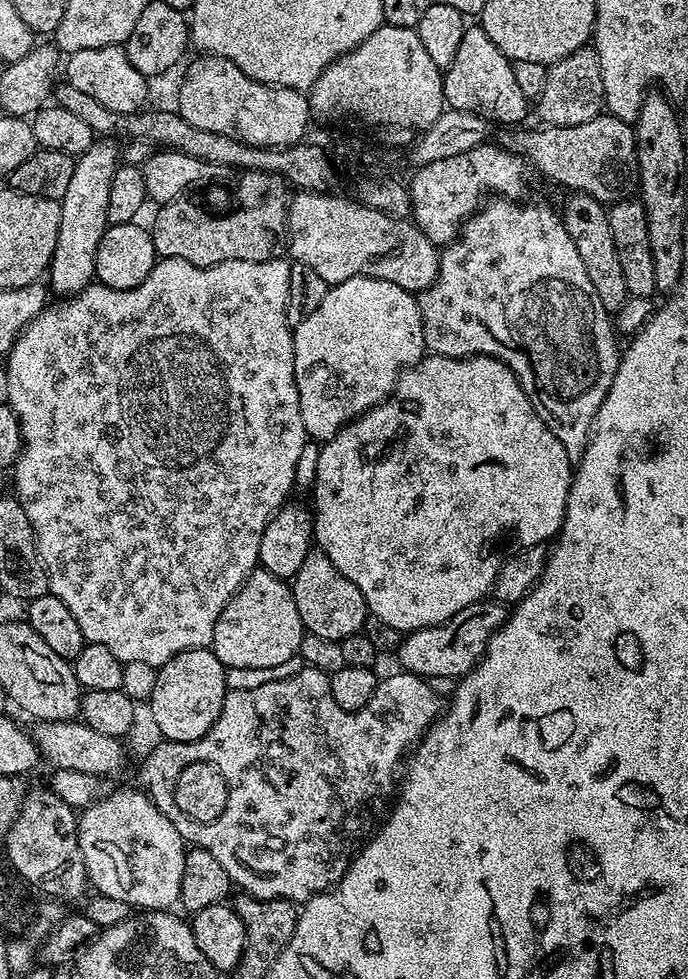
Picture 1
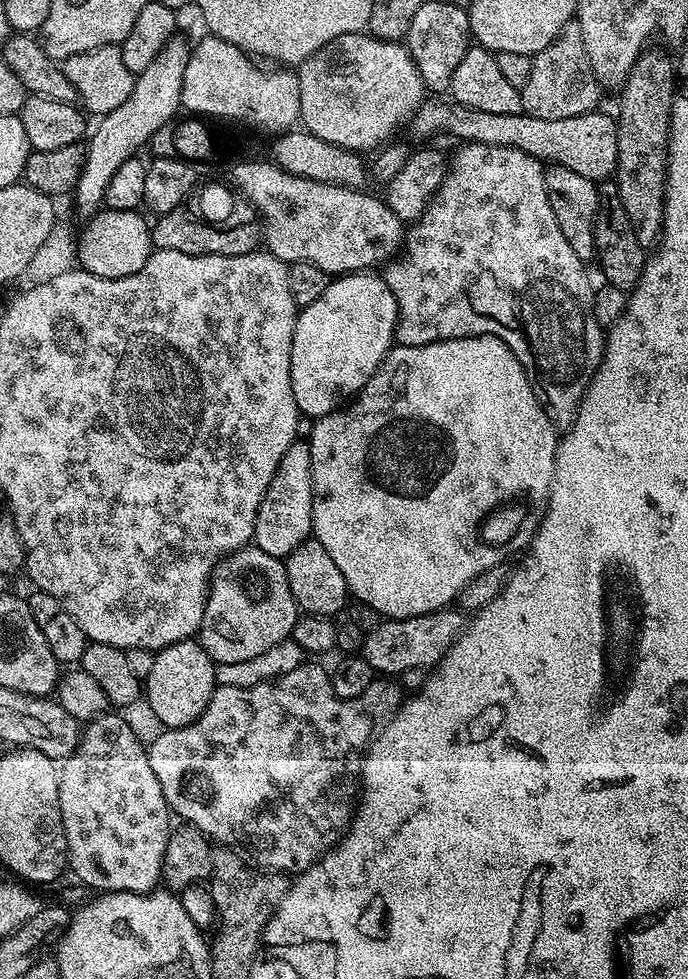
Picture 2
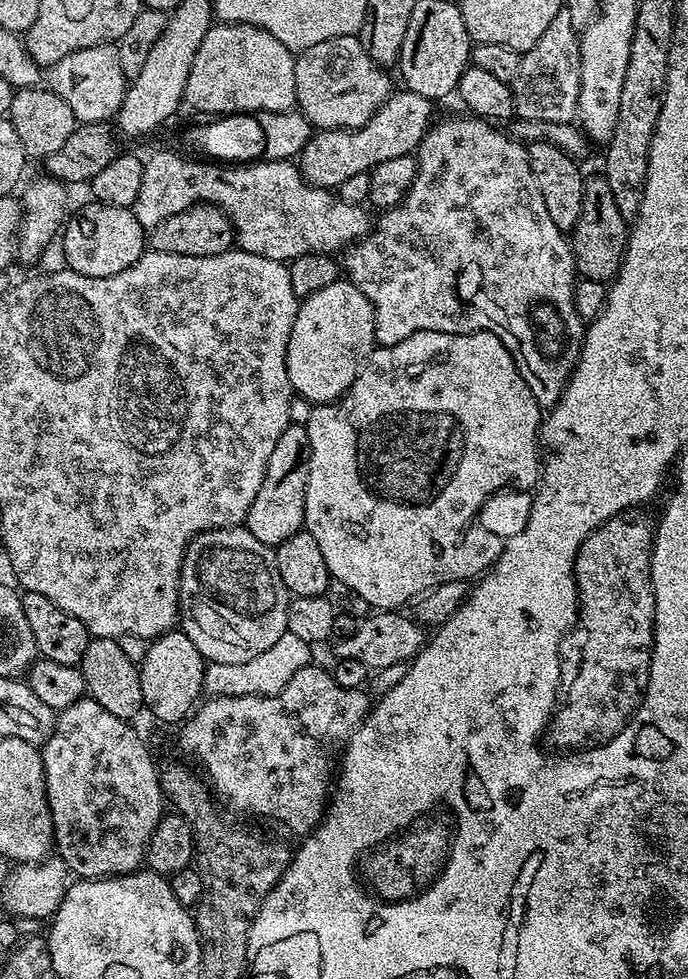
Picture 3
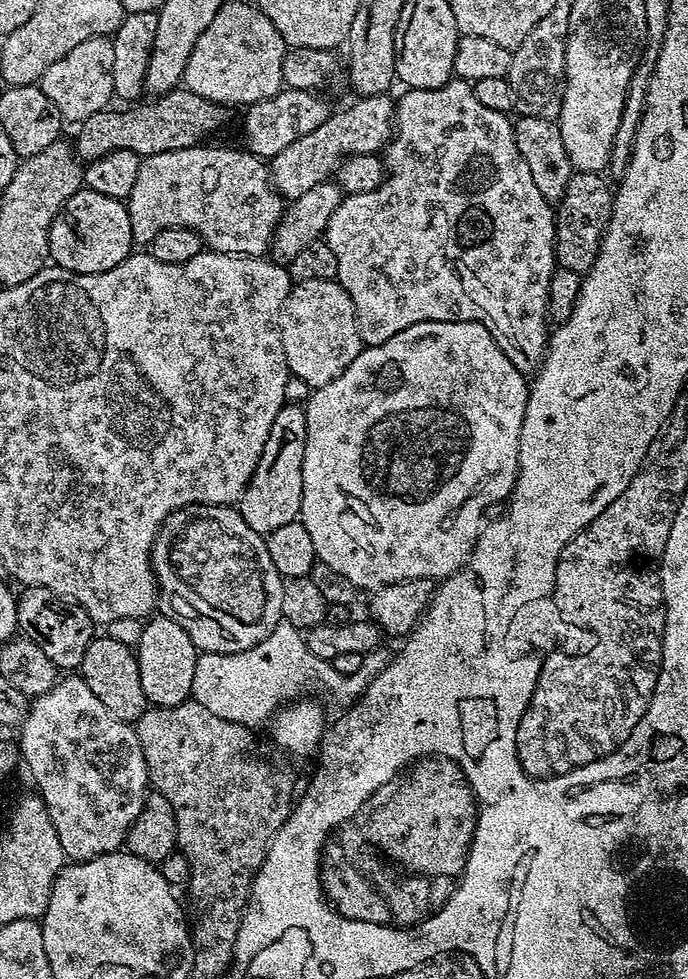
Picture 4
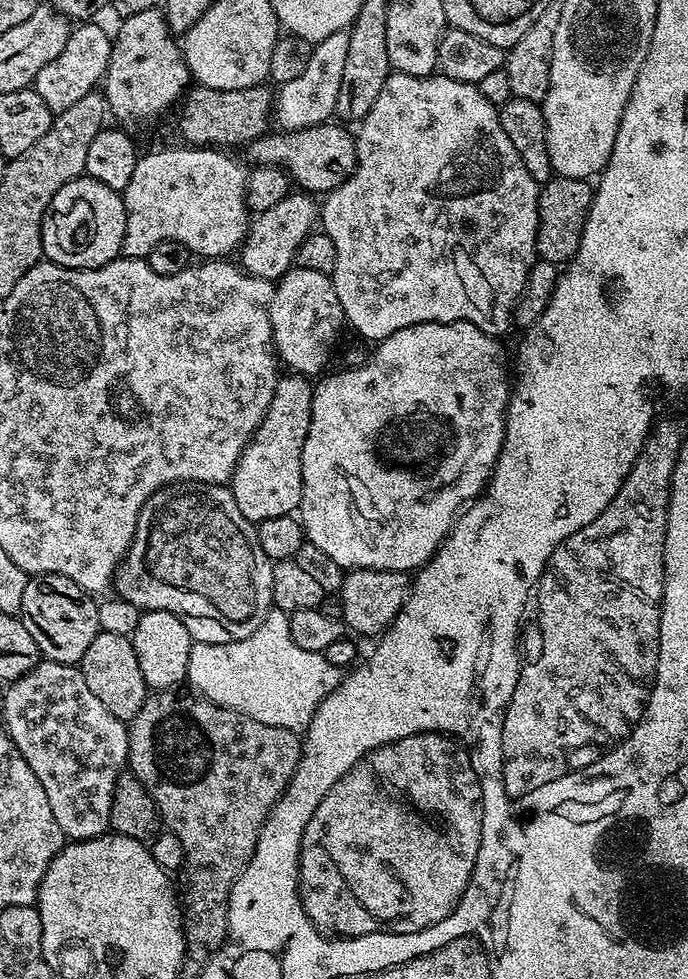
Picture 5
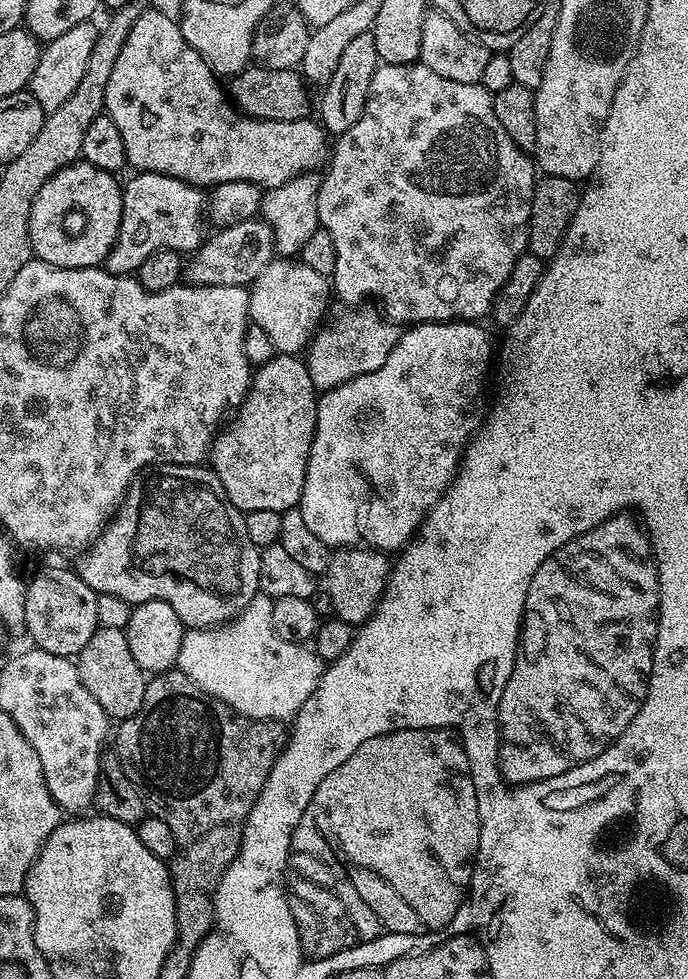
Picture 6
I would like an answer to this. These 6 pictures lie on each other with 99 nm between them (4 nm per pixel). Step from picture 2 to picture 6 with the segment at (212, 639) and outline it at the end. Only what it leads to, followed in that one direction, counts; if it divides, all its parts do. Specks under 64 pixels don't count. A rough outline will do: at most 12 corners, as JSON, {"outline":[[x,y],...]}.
{"outline":[[211,467],[132,481],[82,582],[189,629],[235,620],[260,553]]}

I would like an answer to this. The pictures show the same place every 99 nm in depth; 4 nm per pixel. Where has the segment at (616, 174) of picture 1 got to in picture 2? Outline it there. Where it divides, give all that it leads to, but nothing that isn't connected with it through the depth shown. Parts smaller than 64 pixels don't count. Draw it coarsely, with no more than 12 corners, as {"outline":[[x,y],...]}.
{"outline":[[425,102],[418,139],[522,150],[582,178],[607,181],[618,162],[616,121],[486,114]]}

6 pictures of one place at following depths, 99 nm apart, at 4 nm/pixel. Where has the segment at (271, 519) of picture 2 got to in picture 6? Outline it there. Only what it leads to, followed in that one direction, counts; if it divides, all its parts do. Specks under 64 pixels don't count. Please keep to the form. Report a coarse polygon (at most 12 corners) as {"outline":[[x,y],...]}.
{"outline":[[272,354],[216,434],[238,511],[299,505],[318,390]]}

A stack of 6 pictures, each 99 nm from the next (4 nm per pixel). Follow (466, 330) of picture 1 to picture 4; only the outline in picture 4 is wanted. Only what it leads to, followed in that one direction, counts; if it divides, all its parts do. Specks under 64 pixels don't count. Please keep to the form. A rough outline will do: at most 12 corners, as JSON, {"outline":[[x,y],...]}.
{"outline":[[469,81],[395,101],[323,235],[360,339],[548,349],[556,213]]}

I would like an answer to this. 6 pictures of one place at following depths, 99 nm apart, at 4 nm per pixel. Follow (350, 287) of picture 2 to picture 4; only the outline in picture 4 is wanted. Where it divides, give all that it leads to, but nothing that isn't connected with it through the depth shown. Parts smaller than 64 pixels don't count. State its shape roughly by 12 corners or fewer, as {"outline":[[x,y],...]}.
{"outline":[[336,280],[293,284],[280,329],[288,371],[334,382],[362,347]]}

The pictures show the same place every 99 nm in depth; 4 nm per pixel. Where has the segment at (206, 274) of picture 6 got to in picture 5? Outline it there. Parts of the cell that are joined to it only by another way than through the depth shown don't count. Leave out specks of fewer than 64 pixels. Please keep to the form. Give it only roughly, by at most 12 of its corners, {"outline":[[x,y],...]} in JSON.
{"outline":[[296,190],[251,221],[239,267],[273,282],[317,227],[318,204]]}

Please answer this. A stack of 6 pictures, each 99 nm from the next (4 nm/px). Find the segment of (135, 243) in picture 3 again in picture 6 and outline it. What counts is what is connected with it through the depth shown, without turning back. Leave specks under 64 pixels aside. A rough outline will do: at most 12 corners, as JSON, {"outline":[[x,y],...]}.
{"outline":[[83,162],[60,168],[30,206],[37,260],[103,265],[122,184]]}

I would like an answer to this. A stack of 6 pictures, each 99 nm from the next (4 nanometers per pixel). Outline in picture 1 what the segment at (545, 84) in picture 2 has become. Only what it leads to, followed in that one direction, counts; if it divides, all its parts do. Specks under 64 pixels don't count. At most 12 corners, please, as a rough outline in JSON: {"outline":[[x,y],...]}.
{"outline":[[591,47],[547,65],[534,116],[550,128],[605,111]]}

